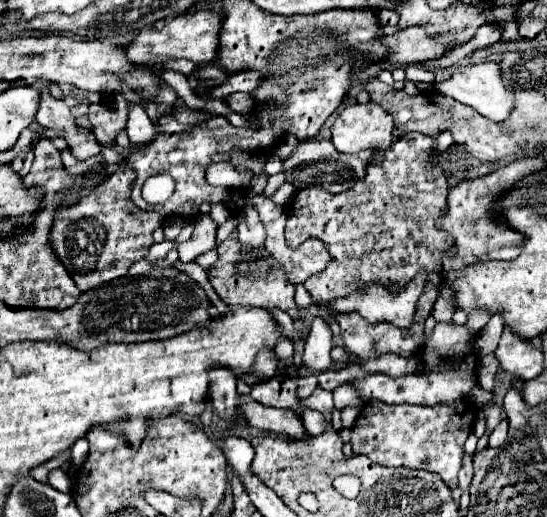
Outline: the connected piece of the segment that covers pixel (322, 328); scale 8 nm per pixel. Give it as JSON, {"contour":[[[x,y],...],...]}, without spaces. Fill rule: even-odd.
{"contour":[[[316,316],[312,320],[312,326],[310,326],[310,334],[306,338],[306,344],[304,344],[304,354],[302,354],[302,364],[306,370],[326,370],[332,366],[332,360],[328,358],[330,356],[330,348],[332,348],[332,330],[330,330],[330,324]]]}

